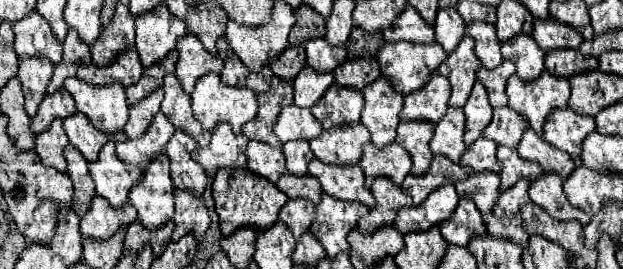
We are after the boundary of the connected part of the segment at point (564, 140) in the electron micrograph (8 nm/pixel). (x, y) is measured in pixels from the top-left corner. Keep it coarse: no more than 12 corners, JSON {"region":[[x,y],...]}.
{"region":[[571,108],[547,118],[543,138],[581,166],[581,142],[593,130],[591,116]]}

